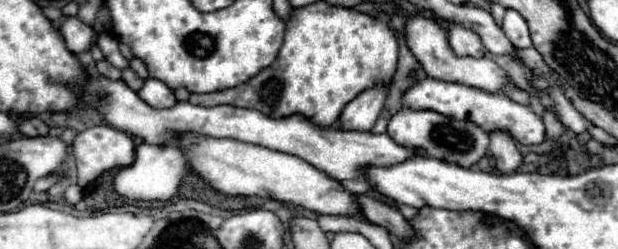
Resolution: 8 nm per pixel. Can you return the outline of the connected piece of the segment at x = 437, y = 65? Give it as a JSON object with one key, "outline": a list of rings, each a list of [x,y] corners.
{"outline":[[[413,16],[413,18],[409,18],[405,28],[407,28],[405,38],[407,38],[407,44],[409,44],[411,52],[415,54],[415,58],[421,64],[421,68],[431,78],[473,86],[473,88],[479,88],[479,90],[485,90],[485,92],[491,92],[491,94],[501,94],[501,96],[507,96],[509,100],[519,102],[523,106],[531,104],[531,94],[527,90],[515,86],[515,82],[509,78],[509,74],[499,64],[495,64],[491,58],[487,58],[487,56],[483,56],[483,58],[469,58],[469,56],[459,58],[459,56],[455,56],[451,46],[449,46],[449,42],[447,42],[445,32],[441,30],[441,26],[433,18]]]}

